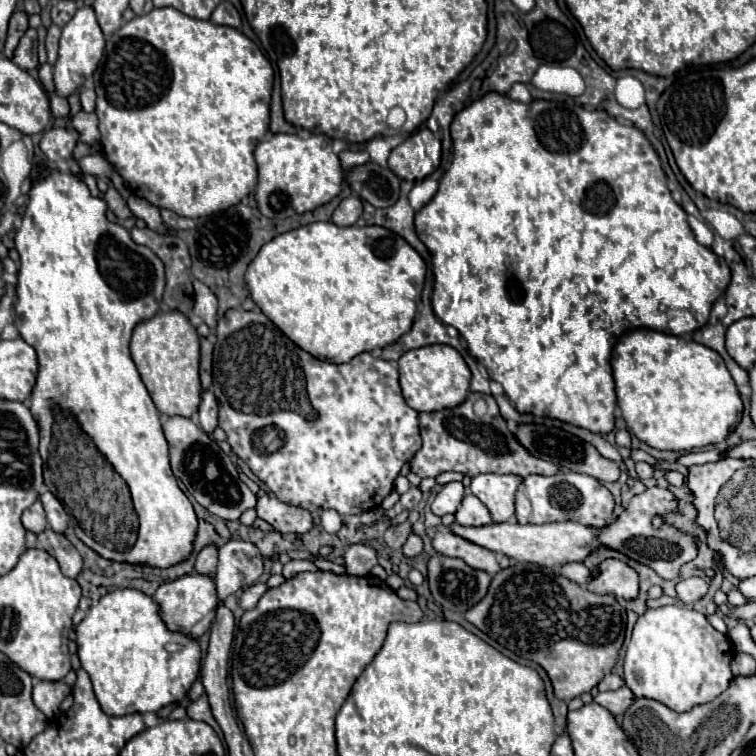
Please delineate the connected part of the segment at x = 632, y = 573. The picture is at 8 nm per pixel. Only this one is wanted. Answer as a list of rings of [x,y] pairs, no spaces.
[[[608,558],[602,560],[598,570],[592,570],[590,582],[586,588],[594,594],[612,594],[622,600],[636,600],[638,598],[638,572],[622,560]]]

